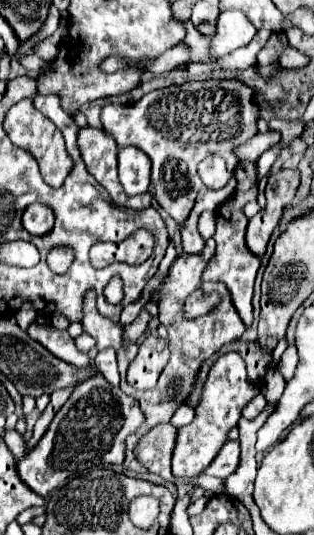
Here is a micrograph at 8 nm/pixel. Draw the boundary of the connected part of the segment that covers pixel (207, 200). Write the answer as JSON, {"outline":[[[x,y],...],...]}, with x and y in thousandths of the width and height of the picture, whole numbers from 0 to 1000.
{"outline":[[[608,151],[583,163],[551,159],[481,170],[417,196],[334,196],[322,207],[328,241],[379,275],[430,271],[487,301],[475,357],[576,421],[576,458],[589,473],[634,473],[653,458],[627,432],[634,402],[691,391],[748,353],[742,331],[729,350],[697,357],[659,353],[627,327],[634,301],[666,290],[697,290],[723,301],[723,316],[748,320],[761,297],[736,279],[818,249],[818,222],[825,204],[806,193],[806,166],[761,151]]]}

